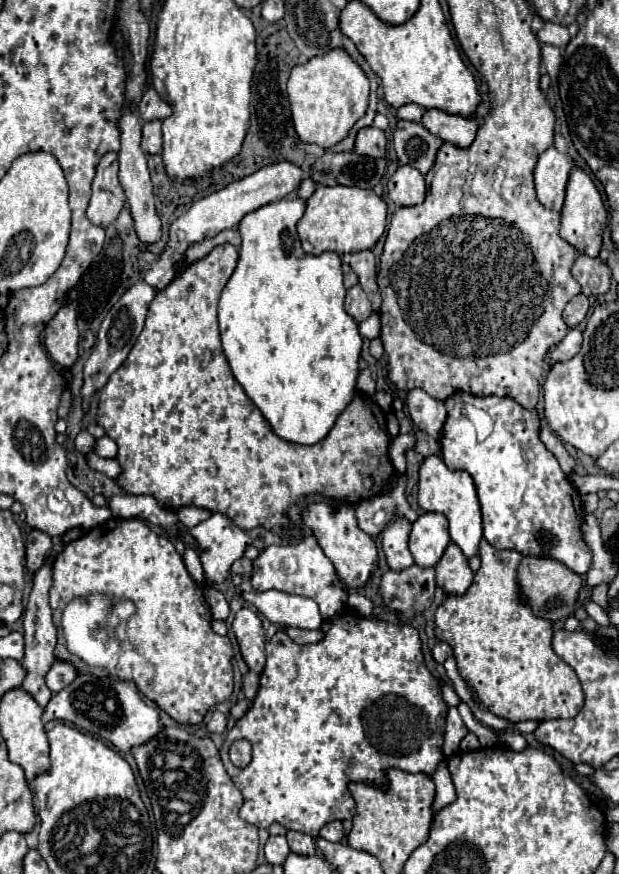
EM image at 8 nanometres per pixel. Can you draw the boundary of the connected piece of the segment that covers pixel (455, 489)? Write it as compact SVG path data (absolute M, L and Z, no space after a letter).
M427 456L419 470L419 506L425 512L437 510L449 520L451 542L461 548L467 560L479 554L479 542L483 538L481 530L481 504L477 502L477 490L473 478L467 472L449 470L439 456Z

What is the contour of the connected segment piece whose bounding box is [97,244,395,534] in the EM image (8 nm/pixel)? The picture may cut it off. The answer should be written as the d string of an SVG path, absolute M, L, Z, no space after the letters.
M223 244L213 248L213 252L209 252L205 258L189 264L189 268L183 270L183 274L175 276L175 280L161 292L157 292L155 300L149 306L149 314L145 320L145 328L137 338L137 344L133 346L133 350L129 352L127 360L109 376L109 382L97 392L99 394L99 408L97 408L97 424L101 424L107 432L109 438L113 438L119 446L119 454L117 454L117 462L123 466L123 474L117 478L117 484L127 490L129 494L151 494L163 508L169 510L179 510L183 506L197 506L197 508L207 508L211 512L221 512L227 518L231 518L239 528L249 530L255 526L265 526L277 534L281 534L281 528L287 526L287 518L285 518L285 510L291 502L295 502L297 498L305 496L305 494L325 494L327 498L337 498L337 500L345 500L351 504L357 504L369 496L375 496L383 490L383 486L387 484L387 478L391 478L395 474L391 460L387 456L387 448L389 448L389 434L387 434L387 418L385 412L365 394L357 394L351 404L341 412L341 416L337 418L333 430L327 434L327 438L323 438L319 444L313 446L299 446L299 444L289 444L283 442L279 436L273 434L273 430L269 428L267 420L263 418L263 414L259 412L259 408L247 398L247 394L243 392L243 388L237 384L237 380L231 374L231 368L227 364L227 358L223 354L221 348L221 340L219 340L219 328L217 328L217 302L221 296L221 290L225 288L227 280L231 278L235 266L237 266L237 250L231 244Z

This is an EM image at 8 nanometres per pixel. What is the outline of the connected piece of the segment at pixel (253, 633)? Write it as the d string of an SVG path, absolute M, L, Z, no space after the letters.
M241 608L235 614L233 630L249 670L259 674L265 668L265 630L259 616L251 608Z

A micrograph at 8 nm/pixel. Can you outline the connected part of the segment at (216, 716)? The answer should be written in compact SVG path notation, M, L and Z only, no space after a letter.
M215 710L207 722L207 730L213 734L223 734L227 730L227 716L219 710Z

